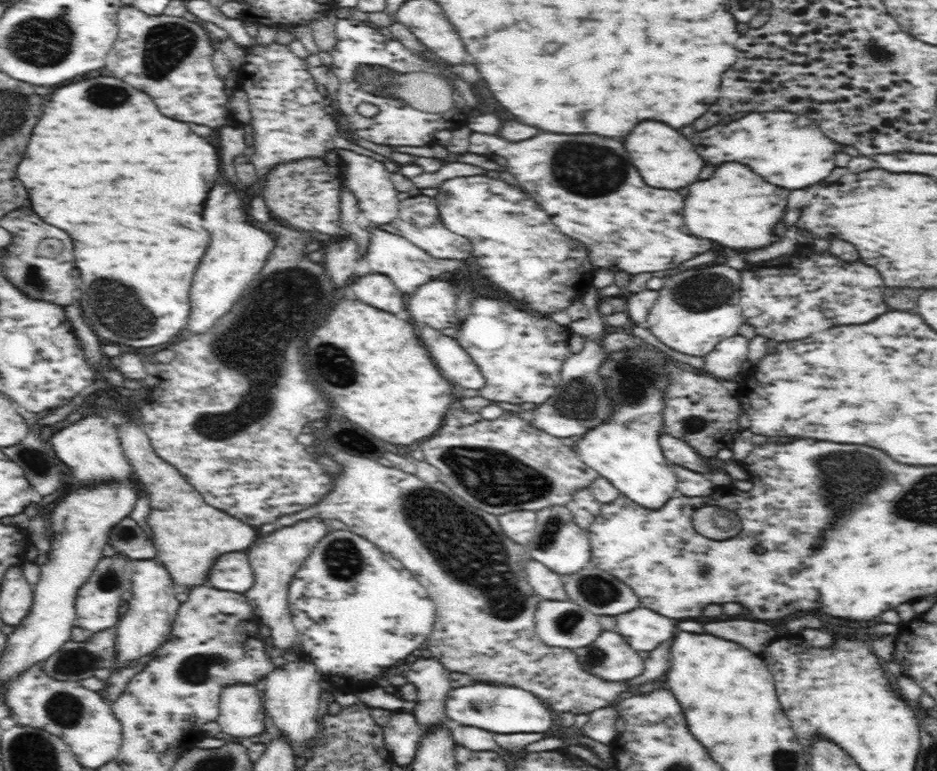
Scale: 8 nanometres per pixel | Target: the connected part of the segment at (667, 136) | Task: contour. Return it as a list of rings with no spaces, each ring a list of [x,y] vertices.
[[[664,122],[640,124],[638,130],[634,130],[632,134],[624,138],[624,146],[630,152],[632,164],[638,168],[640,176],[644,178],[644,183],[654,188],[678,190],[698,180],[698,174],[704,168],[702,158],[698,158],[698,152],[694,150],[694,146],[690,146],[686,136],[682,136],[672,126],[666,126]]]

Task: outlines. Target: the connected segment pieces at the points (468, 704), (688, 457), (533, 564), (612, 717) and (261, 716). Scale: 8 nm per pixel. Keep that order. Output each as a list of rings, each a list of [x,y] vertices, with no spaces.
[[[473,684],[451,688],[445,702],[447,717],[465,726],[482,728],[494,734],[514,732],[546,732],[552,728],[552,714],[531,692],[514,686]]]
[[[665,431],[660,434],[660,447],[666,457],[667,462],[673,465],[680,465],[697,473],[708,475],[710,472],[722,471],[723,460],[715,458],[703,458],[694,450],[689,443],[680,438],[674,438],[673,435]]]
[[[526,560],[526,578],[528,584],[542,599],[552,601],[568,601],[562,575],[546,568],[541,562]]]
[[[616,702],[604,706],[604,708],[598,708],[598,710],[589,714],[590,718],[588,718],[588,722],[582,730],[588,738],[592,738],[596,742],[602,742],[602,744],[610,744],[618,736],[615,724],[619,714]]]
[[[228,683],[220,692],[218,704],[219,716],[216,722],[221,727],[221,732],[231,737],[250,738],[264,733],[266,720],[262,693],[250,683]]]

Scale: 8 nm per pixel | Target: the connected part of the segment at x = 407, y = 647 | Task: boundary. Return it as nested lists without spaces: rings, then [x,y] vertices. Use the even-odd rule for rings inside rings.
[[[337,530],[328,532],[316,546],[312,549],[310,556],[306,558],[301,568],[297,570],[296,576],[293,581],[289,584],[289,595],[288,604],[290,609],[290,618],[294,623],[295,629],[297,630],[297,637],[299,640],[300,654],[312,661],[316,665],[316,669],[320,670],[324,678],[330,680],[352,680],[354,684],[356,682],[374,682],[376,678],[380,678],[386,668],[390,666],[396,666],[398,660],[406,658],[408,654],[412,654],[416,648],[420,648],[430,632],[432,632],[432,626],[434,626],[434,620],[436,620],[436,608],[432,604],[432,600],[428,598],[428,592],[424,590],[421,582],[418,582],[414,578],[413,574],[410,574],[406,567],[402,565],[398,559],[392,558],[392,555],[383,553],[382,550],[378,549],[376,545],[372,544],[369,540],[358,534],[354,534],[348,530]]]

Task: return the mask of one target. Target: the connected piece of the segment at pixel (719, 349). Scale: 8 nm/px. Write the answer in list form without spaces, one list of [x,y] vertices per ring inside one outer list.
[[[741,335],[723,338],[708,354],[705,354],[702,372],[720,380],[734,381],[742,364],[747,361],[749,340]]]

